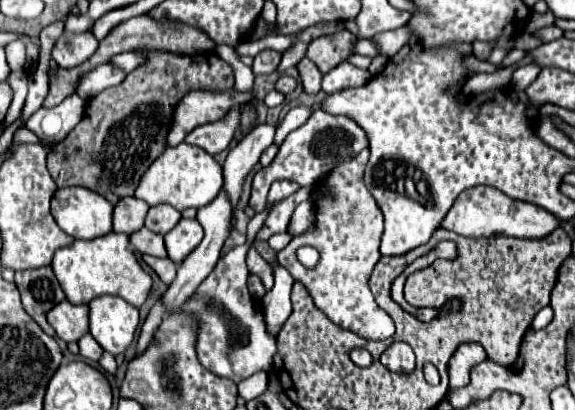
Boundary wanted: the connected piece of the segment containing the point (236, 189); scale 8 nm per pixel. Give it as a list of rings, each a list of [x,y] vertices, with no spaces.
[[[267,123],[259,124],[229,152],[223,166],[223,176],[225,176],[225,190],[233,206],[237,204],[241,196],[243,178],[259,162],[261,152],[273,144],[273,136],[275,136],[273,126]]]

